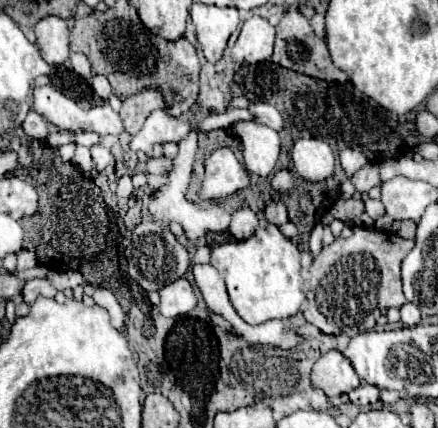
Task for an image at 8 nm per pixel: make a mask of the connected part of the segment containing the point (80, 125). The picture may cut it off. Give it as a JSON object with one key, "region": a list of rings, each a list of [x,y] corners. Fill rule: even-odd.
{"region":[[[54,85],[34,89],[34,111],[62,131],[94,131],[98,135],[124,133],[120,113],[116,113],[108,103],[92,109],[80,109]]]}

